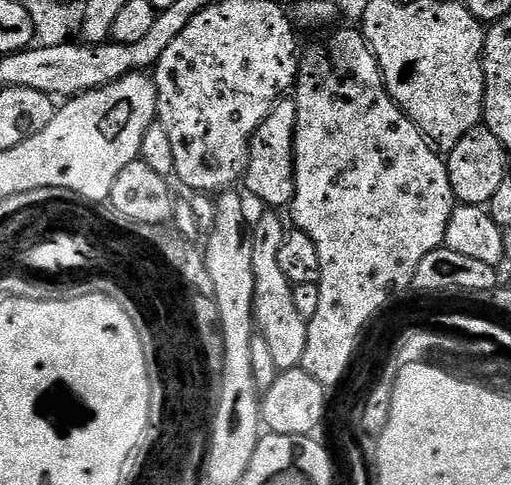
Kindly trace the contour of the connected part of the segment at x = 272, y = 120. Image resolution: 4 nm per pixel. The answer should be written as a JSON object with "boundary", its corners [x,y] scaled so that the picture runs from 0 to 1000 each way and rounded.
{"boundary":[[[556,202],[538,219],[538,229],[511,252],[495,276],[483,328],[479,381],[524,431],[554,433],[577,404],[577,262],[581,219],[575,204]]]}

